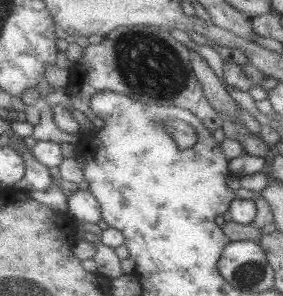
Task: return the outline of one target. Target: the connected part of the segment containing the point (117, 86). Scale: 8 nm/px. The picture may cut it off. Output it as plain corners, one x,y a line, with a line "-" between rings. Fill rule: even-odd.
123,26
108,34
100,43
88,45
83,52
79,63
85,75
76,96
70,97
69,103
86,115
96,130
104,128
106,123
94,113
92,97
107,91
130,96
136,101
144,100
144,103
152,102
156,106
188,109
212,132
224,126
223,116
212,107
199,76
196,76
190,48
178,42
166,29
158,26

